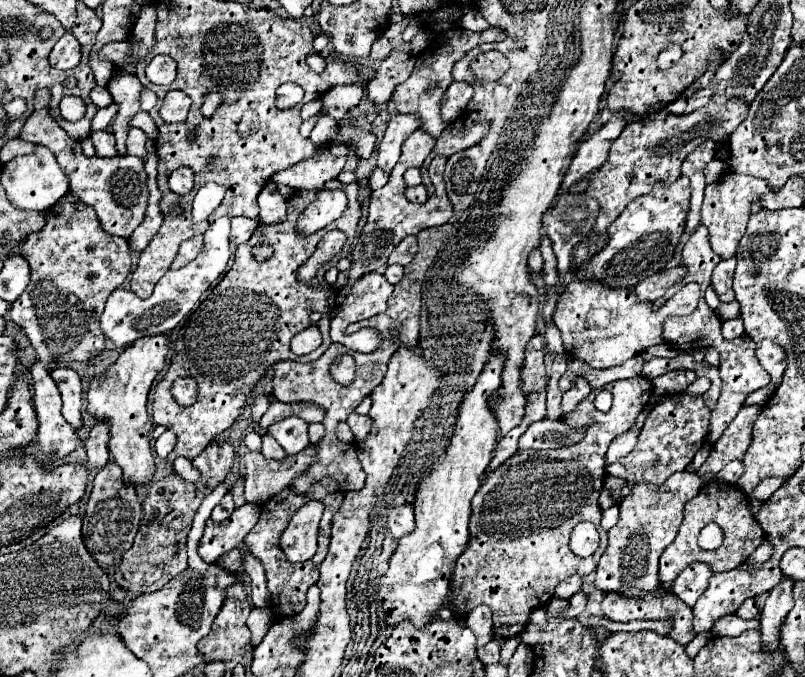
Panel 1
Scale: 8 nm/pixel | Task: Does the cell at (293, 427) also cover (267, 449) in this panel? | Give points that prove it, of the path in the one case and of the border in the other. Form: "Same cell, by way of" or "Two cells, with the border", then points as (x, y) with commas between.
Two cells, with the border (269, 431), (269, 433), (272, 434), (274, 438), (276, 438), (277, 443), (280, 444), (280, 446), (286, 451), (287, 455)

